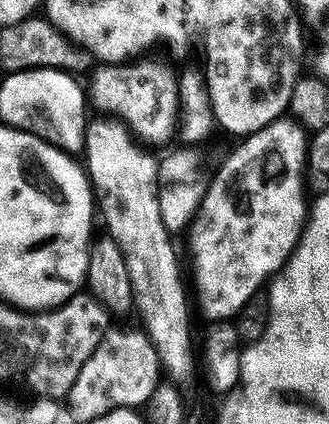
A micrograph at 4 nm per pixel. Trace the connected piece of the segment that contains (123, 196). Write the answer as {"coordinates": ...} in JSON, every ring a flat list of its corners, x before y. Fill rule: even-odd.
{"coordinates":[[97,116,85,127,83,160,95,195,95,206,100,221,102,218,109,225,108,237,113,238,115,244,119,244,119,252,123,252,136,313,141,313,147,322,147,333,161,357,164,373,177,382,185,382,193,374,193,334,189,331,191,298,185,295,181,266,173,251,174,239,159,212,159,162,144,148,129,127,112,116]]}

